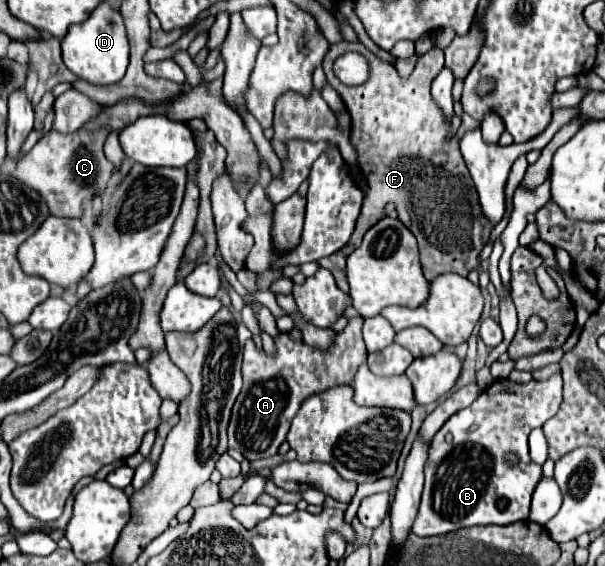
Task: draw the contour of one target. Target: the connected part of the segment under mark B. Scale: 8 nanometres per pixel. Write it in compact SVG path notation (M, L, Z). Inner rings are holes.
M560 374L546 382L530 380L528 384L496 380L468 408L450 416L428 448L424 466L426 482L412 532L426 538L466 526L528 520L532 492L542 478L542 466L532 462L528 454L528 434L544 426L544 422L558 412L560 402ZM510 450L518 452L518 466L504 462L504 454Z

